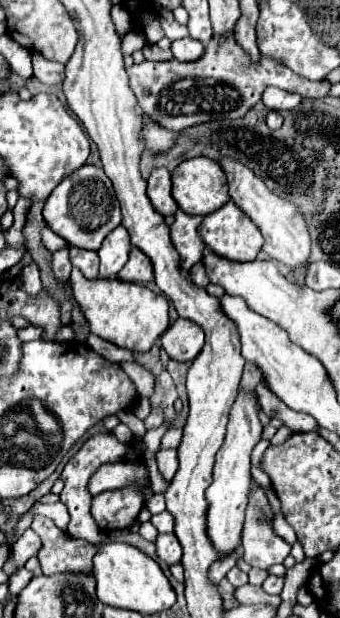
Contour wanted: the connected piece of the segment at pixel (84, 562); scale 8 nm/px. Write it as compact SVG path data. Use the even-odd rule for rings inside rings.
M34 517L30 525L44 541L42 551L38 553L40 569L44 575L68 573L68 571L92 571L92 557L96 547L88 541L72 539L68 533L58 529L48 517Z

